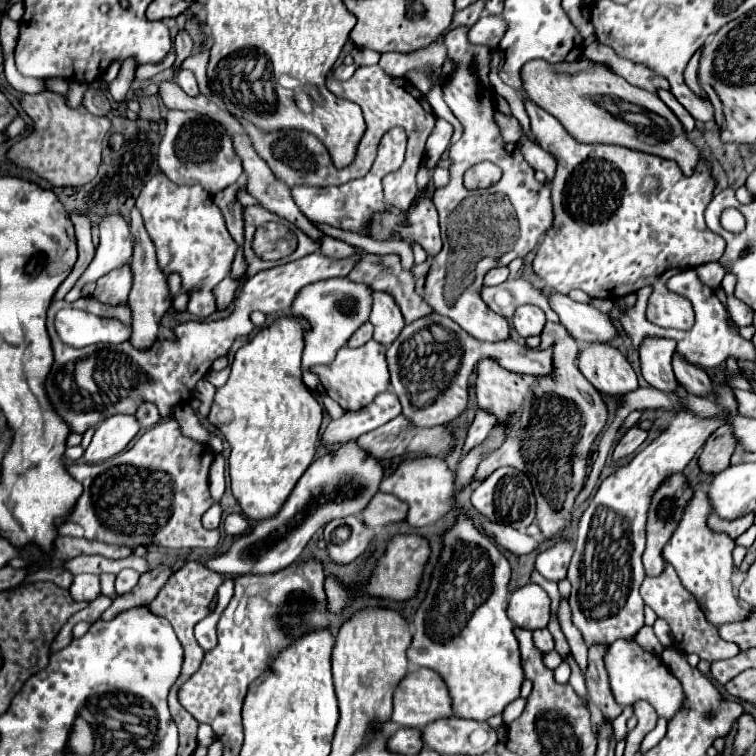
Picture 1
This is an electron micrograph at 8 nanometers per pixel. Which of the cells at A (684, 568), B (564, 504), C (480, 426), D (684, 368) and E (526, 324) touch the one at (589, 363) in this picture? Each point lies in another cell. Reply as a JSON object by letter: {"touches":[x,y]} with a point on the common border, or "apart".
{"A":"apart","B":{"touches":[583,374]},"C":"apart","D":"apart","E":"apart"}

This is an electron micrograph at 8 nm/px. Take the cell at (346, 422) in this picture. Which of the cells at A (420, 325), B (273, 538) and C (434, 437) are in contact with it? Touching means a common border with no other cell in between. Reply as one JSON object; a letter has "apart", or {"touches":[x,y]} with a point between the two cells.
{"A":{"touches":[398,399]},"B":{"touches":[343,442]},"C":{"touches":[380,425]}}

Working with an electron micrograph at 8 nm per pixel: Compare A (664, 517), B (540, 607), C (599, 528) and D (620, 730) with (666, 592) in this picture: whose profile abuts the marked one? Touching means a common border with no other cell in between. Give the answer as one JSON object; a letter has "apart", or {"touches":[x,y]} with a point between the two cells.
{"A":{"touches":[659,574]},"B":"apart","C":{"touches":[640,593]},"D":"apart"}

